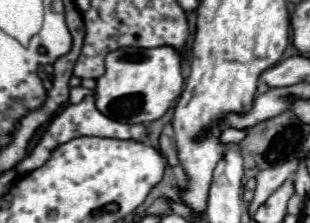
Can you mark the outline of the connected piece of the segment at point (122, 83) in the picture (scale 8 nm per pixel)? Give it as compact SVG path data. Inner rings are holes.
M120 48L106 56L106 72L96 82L96 106L108 118L124 124L142 124L152 122L164 116L170 104L180 96L184 78L182 78L182 56L170 48Z

